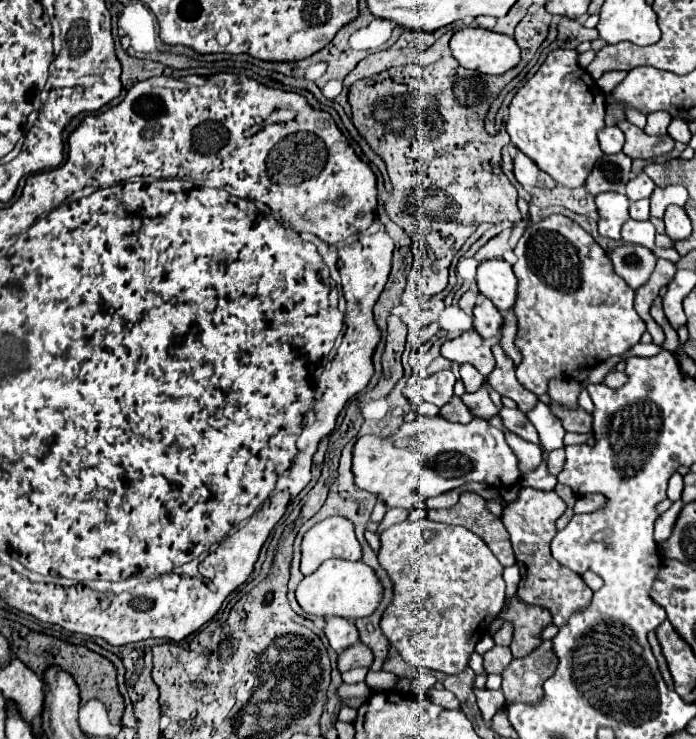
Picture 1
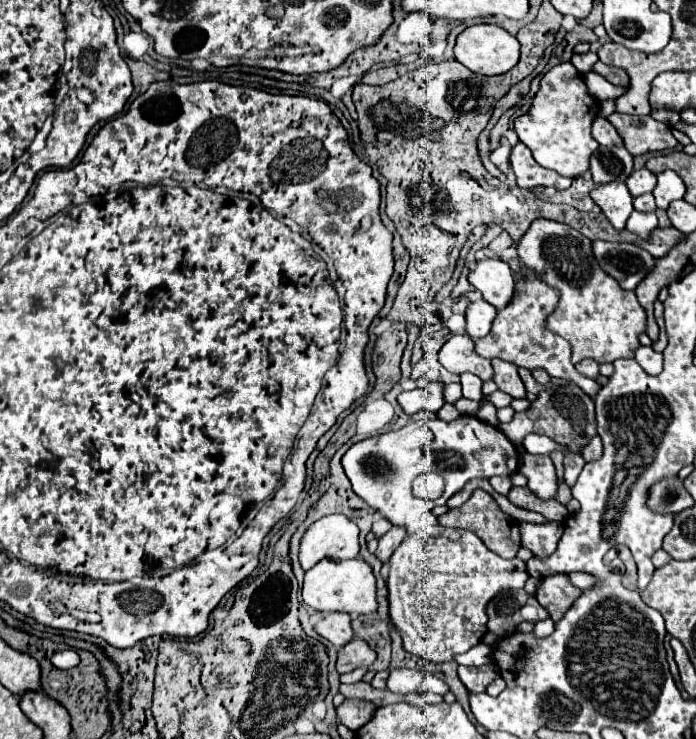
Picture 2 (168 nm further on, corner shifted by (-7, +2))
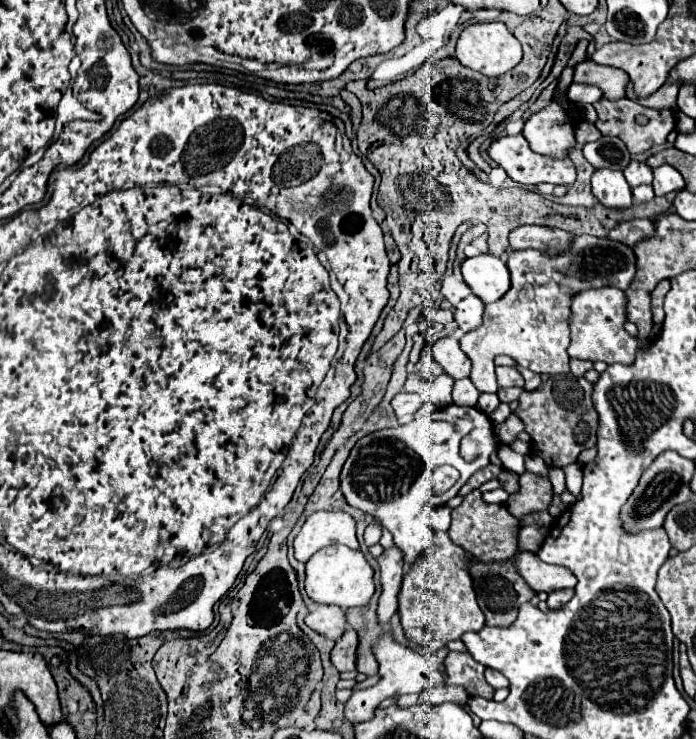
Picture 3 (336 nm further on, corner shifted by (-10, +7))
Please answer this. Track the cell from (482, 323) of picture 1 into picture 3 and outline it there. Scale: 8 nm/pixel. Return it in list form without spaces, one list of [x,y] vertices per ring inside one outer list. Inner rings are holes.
[[[468,295],[456,305],[454,319],[458,321],[464,333],[478,329],[478,325],[482,325],[482,317],[484,317],[484,303],[478,301],[476,295]]]

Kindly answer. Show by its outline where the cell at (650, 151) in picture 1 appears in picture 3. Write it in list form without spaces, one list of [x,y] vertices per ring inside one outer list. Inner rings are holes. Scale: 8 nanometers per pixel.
[[[600,99],[594,103],[594,109],[598,113],[598,121],[596,121],[598,131],[602,135],[622,139],[630,153],[644,153],[654,145],[666,143],[666,137],[676,127],[674,111],[670,111],[670,109],[662,109],[662,111],[648,109],[648,107],[642,107],[640,103],[636,103],[632,99],[618,99],[618,101]]]

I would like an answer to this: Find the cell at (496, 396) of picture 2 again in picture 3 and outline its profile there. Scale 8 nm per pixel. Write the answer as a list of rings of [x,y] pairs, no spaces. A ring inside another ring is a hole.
[[[482,393],[482,395],[480,395],[480,399],[478,399],[478,403],[476,403],[476,407],[478,407],[478,409],[482,409],[482,413],[486,413],[486,415],[490,415],[498,405],[500,405],[500,399],[498,399],[498,395],[496,395],[496,393],[494,393],[494,395]]]

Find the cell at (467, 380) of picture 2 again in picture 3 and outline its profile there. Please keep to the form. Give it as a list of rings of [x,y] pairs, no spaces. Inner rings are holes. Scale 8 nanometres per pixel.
[[[464,377],[464,379],[458,379],[454,383],[454,391],[452,391],[452,399],[456,405],[468,405],[468,407],[474,407],[476,401],[480,397],[480,391],[474,387],[472,379],[470,377]]]

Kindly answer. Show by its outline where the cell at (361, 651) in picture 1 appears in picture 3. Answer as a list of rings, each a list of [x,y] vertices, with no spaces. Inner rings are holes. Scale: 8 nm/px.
[[[348,629],[336,641],[330,657],[332,657],[332,665],[338,671],[354,671],[358,659],[358,633],[354,633],[354,629]]]

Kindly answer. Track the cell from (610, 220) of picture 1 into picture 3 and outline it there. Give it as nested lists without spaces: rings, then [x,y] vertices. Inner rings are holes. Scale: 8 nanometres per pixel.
[[[598,169],[592,175],[592,193],[596,199],[610,209],[632,207],[632,189],[624,179],[622,171]]]

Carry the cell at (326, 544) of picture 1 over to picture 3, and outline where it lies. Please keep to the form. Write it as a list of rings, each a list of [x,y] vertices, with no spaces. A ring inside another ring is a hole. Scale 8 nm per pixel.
[[[316,511],[302,525],[294,539],[294,555],[306,563],[316,551],[328,545],[346,545],[358,549],[356,521],[344,511]]]

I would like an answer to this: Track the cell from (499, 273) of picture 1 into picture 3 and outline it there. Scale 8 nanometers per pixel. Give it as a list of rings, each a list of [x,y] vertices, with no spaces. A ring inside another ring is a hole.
[[[478,255],[462,263],[462,275],[468,287],[484,301],[494,303],[510,289],[510,271],[496,255]]]

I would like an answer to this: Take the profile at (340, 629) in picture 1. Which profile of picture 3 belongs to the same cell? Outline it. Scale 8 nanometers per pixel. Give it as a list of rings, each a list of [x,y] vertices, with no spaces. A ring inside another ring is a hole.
[[[320,605],[316,611],[308,613],[306,625],[316,633],[338,641],[346,631],[346,613],[334,605]]]

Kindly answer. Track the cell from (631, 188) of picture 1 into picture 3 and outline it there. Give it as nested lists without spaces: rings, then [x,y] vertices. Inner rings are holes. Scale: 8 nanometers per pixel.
[[[632,161],[632,163],[624,169],[624,177],[626,177],[626,181],[628,181],[630,187],[650,185],[650,183],[652,183],[652,169],[650,169],[646,163]]]

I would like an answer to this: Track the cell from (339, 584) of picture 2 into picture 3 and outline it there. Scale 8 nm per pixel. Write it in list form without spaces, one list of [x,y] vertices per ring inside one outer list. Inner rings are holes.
[[[324,547],[306,563],[306,593],[322,605],[338,605],[342,609],[364,607],[374,595],[374,569],[360,551],[348,547]]]

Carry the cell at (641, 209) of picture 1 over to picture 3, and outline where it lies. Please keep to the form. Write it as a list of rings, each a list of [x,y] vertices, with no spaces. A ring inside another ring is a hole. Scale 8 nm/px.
[[[640,185],[640,187],[634,187],[634,189],[632,189],[632,195],[634,195],[634,199],[636,199],[636,201],[640,201],[640,203],[652,201],[652,199],[656,197],[656,195],[654,195],[652,185]]]

